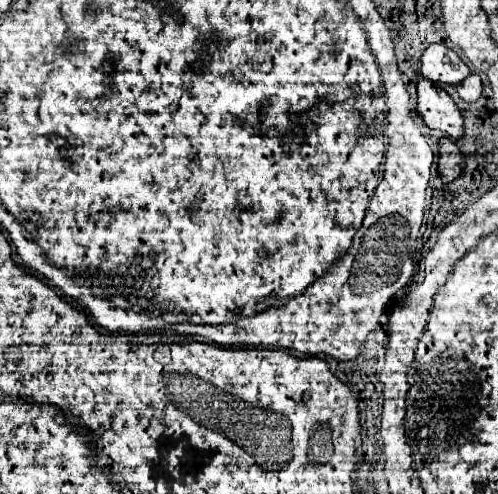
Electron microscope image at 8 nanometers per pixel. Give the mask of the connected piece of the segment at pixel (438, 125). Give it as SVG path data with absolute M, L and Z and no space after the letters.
M418 78L416 92L418 92L418 116L428 128L442 130L452 138L460 138L464 134L462 130L464 124L458 106L440 86L428 82L426 78Z

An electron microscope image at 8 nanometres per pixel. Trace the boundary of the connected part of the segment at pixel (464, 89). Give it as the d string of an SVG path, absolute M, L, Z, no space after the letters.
M470 74L468 78L464 78L464 82L460 82L458 86L458 94L464 102L474 102L478 100L478 96L482 94L482 82L478 74Z

